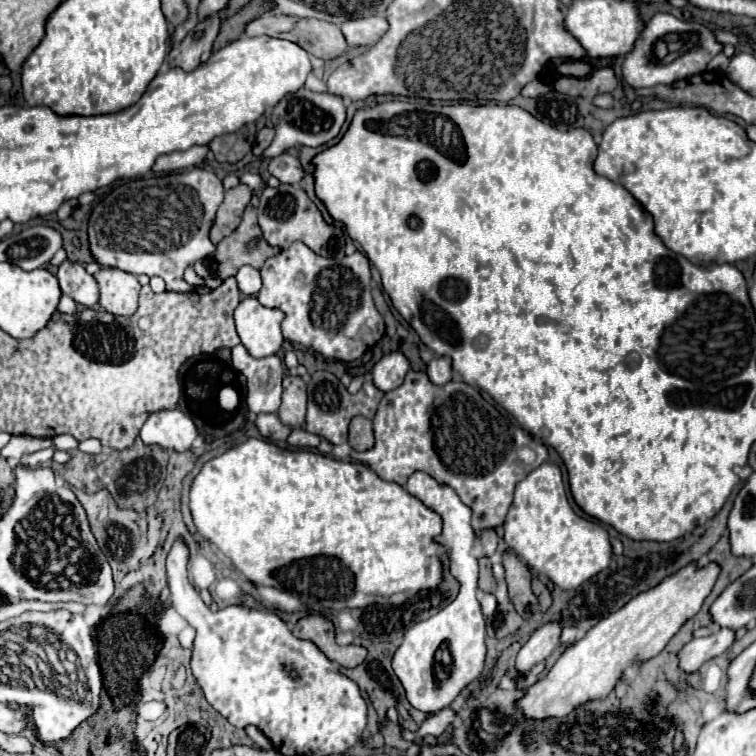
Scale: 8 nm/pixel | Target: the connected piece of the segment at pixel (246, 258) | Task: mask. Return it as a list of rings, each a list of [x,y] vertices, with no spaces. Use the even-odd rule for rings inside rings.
[[[248,207],[244,211],[244,217],[238,229],[216,245],[216,251],[208,259],[208,263],[210,263],[212,275],[228,279],[228,277],[234,277],[238,269],[244,265],[262,269],[264,261],[278,253],[280,253],[278,247],[270,247],[264,241],[262,231],[256,223],[256,209]]]

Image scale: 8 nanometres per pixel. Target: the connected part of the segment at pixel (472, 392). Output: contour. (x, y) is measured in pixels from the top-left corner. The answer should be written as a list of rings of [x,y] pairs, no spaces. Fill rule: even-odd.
[[[408,371],[404,383],[398,389],[384,393],[372,423],[374,423],[374,437],[376,437],[374,447],[362,453],[352,451],[350,457],[368,465],[382,479],[398,483],[402,487],[406,485],[408,477],[414,471],[424,471],[430,477],[434,477],[438,483],[452,487],[458,493],[458,497],[472,509],[474,531],[502,525],[512,503],[514,487],[532,469],[548,461],[546,445],[532,439],[520,425],[516,425],[510,419],[508,413],[490,405],[490,401],[484,399],[476,387],[464,385],[464,381],[450,381],[438,387],[438,385],[432,385],[428,375],[422,371]],[[522,447],[530,447],[536,451],[536,461],[532,465],[524,465],[518,459],[518,451]]]

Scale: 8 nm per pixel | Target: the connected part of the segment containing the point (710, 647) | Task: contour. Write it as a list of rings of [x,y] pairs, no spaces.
[[[718,627],[708,637],[692,639],[680,651],[680,667],[686,673],[696,671],[702,663],[722,655],[734,643],[734,639],[736,639],[736,633],[730,627]]]

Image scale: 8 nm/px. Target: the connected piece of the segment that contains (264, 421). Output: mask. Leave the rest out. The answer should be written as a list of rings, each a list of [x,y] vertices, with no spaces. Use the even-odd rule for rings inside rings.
[[[262,413],[256,419],[256,427],[262,437],[270,441],[286,441],[288,435],[292,433],[292,427],[284,425],[276,413]]]

